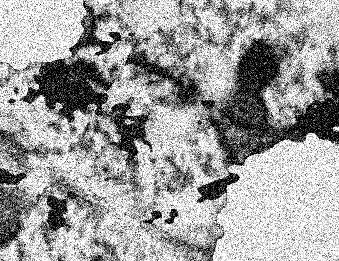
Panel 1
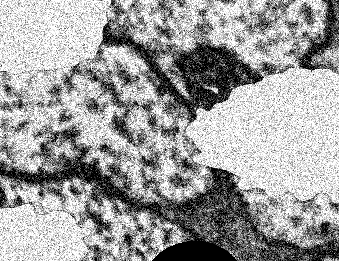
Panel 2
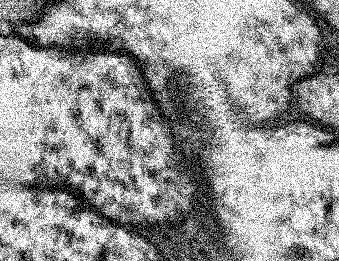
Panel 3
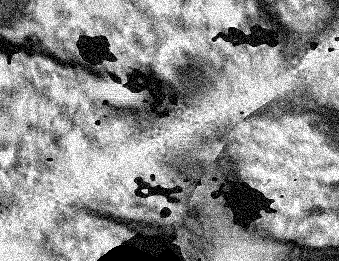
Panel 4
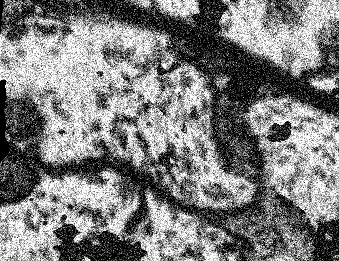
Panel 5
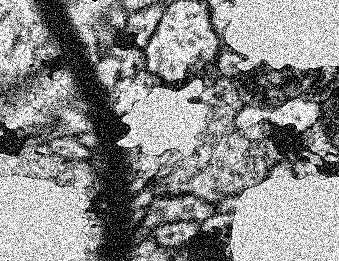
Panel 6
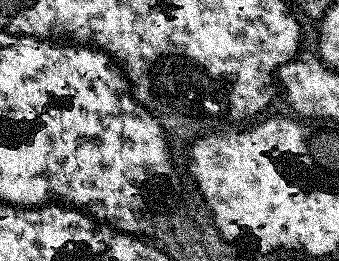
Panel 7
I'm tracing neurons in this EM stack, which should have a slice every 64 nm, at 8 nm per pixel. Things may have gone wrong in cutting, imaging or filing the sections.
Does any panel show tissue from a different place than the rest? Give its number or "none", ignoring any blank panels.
6

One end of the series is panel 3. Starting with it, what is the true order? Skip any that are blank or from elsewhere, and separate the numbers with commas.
3, 2, 7, 5, 4, 1

